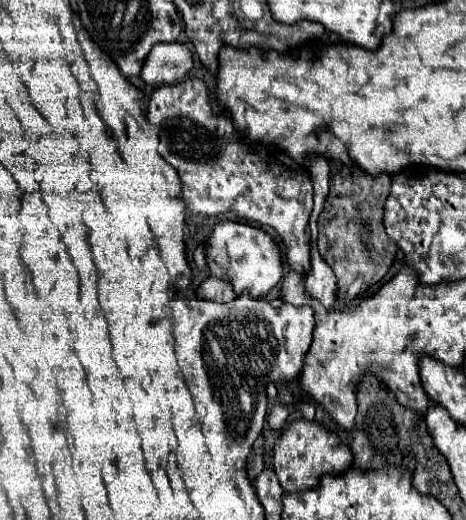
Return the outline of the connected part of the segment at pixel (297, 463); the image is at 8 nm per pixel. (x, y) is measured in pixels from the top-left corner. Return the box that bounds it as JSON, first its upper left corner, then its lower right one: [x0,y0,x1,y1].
[274,420,352,492]

